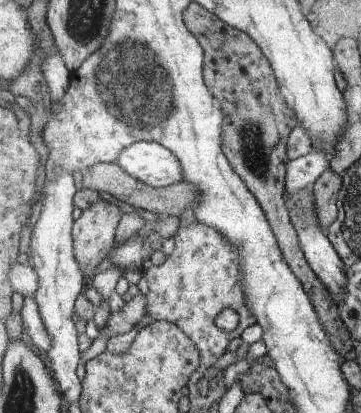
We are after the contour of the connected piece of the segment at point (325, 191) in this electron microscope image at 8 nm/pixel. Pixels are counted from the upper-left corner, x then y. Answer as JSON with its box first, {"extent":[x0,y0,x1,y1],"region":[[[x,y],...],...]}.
{"extent":[314,169,343,235],"region":[[[333,169],[323,172],[323,176],[314,185],[315,208],[319,217],[319,225],[328,235],[330,226],[338,219],[337,204],[343,178]]]}

